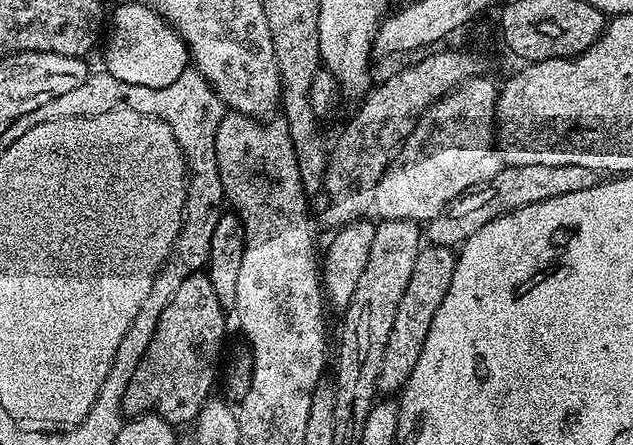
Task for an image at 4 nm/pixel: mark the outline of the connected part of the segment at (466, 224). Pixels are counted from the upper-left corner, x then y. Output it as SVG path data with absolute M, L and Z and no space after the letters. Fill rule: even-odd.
M583 165L502 166L501 171L491 177L491 181L472 187L443 205L443 209L439 209L439 213L435 213L435 217L428 220L423 235L432 246L456 248L465 243L471 233L487 225L487 221L495 221L495 217L503 217L535 201L547 201L551 197L563 197L563 193L579 193L579 189L591 189L598 181L598 171L587 169Z

